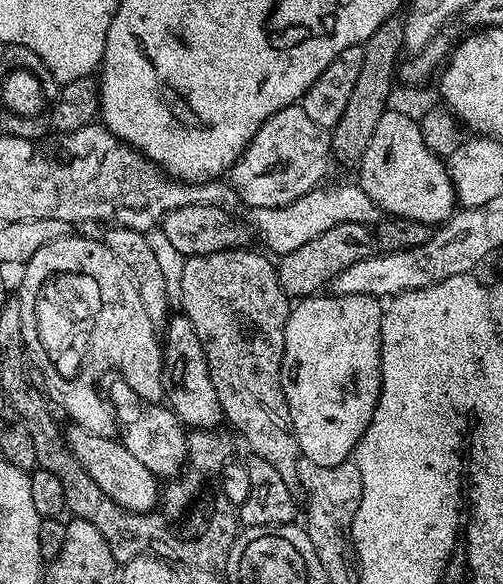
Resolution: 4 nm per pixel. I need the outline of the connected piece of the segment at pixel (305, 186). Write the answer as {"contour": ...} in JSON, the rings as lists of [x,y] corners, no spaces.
{"contour":[[[294,104],[275,112],[275,116],[267,119],[263,128],[259,128],[259,132],[255,132],[255,136],[247,144],[247,148],[229,169],[227,181],[246,207],[279,208],[299,200],[307,192],[322,185],[324,178],[321,177],[324,176],[328,166],[331,166],[331,151],[326,127],[315,124],[315,120],[311,120],[311,116],[307,116],[307,112],[303,112],[300,104]]]}

